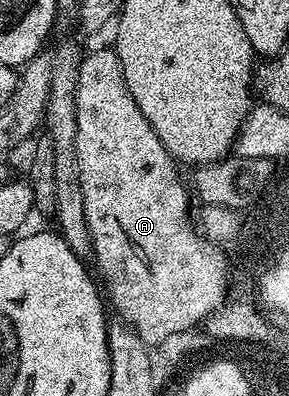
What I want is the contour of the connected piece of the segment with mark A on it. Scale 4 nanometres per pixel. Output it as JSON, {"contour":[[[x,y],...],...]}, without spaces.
{"contour":[[[116,48],[97,49],[82,56],[75,107],[83,211],[87,215],[87,227],[93,244],[91,257],[97,260],[103,285],[105,280],[108,300],[111,305],[113,300],[121,316],[118,318],[124,324],[132,325],[141,340],[150,347],[157,344],[158,338],[169,341],[179,331],[196,330],[225,300],[225,257],[213,241],[201,238],[202,234],[188,225],[190,190],[187,185],[185,190],[177,174],[178,166],[163,147],[159,135],[155,135],[147,119],[143,119],[143,111],[135,107],[135,99],[131,99],[131,91],[127,91],[125,86]]]}

